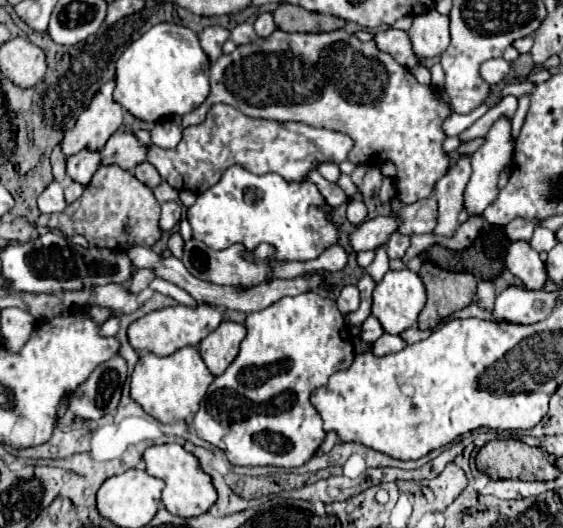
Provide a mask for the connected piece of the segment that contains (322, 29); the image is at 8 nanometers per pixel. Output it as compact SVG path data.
M282 3L274 11L274 23L278 29L286 33L294 31L304 31L304 33L328 33L342 29L346 25L344 19L336 19L334 15L324 15L324 13L312 13L302 7Z

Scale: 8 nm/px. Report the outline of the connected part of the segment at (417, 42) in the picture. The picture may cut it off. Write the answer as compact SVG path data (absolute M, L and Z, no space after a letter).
M434 9L424 15L418 15L412 19L408 37L412 43L412 51L420 61L428 57L436 57L444 53L450 43L448 17L436 15Z

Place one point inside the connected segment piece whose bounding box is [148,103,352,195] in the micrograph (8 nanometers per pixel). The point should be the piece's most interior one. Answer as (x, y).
(226, 136)

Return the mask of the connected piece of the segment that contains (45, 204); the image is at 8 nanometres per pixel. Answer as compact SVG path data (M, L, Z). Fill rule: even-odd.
M58 181L50 183L40 195L38 195L38 209L40 213L60 213L64 211L66 201L64 201L64 189L60 187Z

